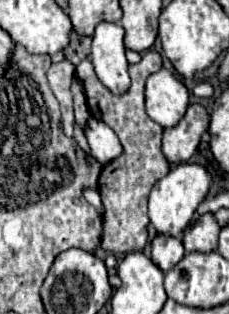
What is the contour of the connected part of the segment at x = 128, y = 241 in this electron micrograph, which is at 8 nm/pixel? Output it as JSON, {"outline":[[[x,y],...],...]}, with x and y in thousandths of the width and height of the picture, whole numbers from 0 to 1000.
{"outline":[[[642,162],[598,207],[563,207],[563,239],[572,271],[546,309],[493,309],[493,296],[467,296],[467,283],[432,264],[415,220],[389,188],[362,188],[336,213],[319,213],[301,194],[231,201],[223,220],[205,226],[205,258],[223,290],[240,296],[258,334],[266,334],[266,366],[275,366],[275,417],[284,430],[310,430],[328,404],[328,373],[319,373],[319,309],[301,290],[319,239],[362,264],[371,303],[389,315],[389,347],[397,366],[459,385],[528,443],[537,455],[537,494],[459,525],[432,564],[432,615],[459,653],[459,697],[450,697],[450,774],[441,787],[459,799],[485,799],[502,812],[520,806],[581,806],[581,799],[624,799],[642,774],[642,723],[651,723],[651,691],[642,691],[642,627],[668,589],[712,570],[747,525],[703,487],[703,430],[712,404],[659,385],[633,360],[633,252],[659,232],[686,232],[703,220],[703,175],[686,162]]]}

